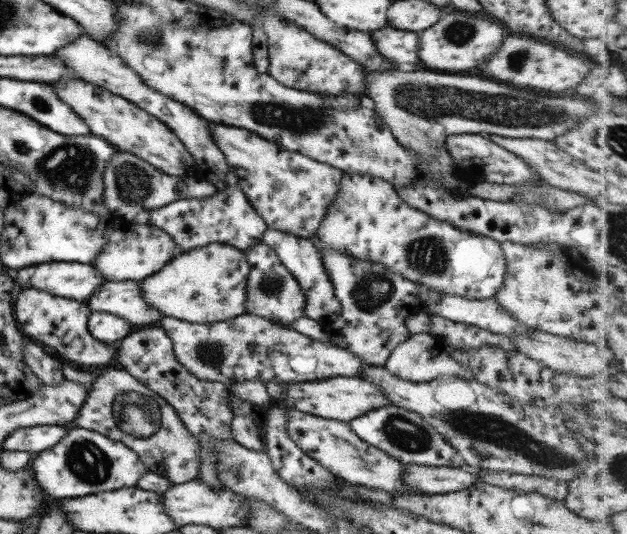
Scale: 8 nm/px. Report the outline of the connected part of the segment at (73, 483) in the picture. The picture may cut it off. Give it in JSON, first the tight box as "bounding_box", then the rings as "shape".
{"bounding_box":[29,427,148,497],"shape":[[[71,427],[51,448],[32,455],[29,469],[40,489],[49,497],[82,497],[135,486],[148,470],[141,459],[122,442],[84,428]]]}

